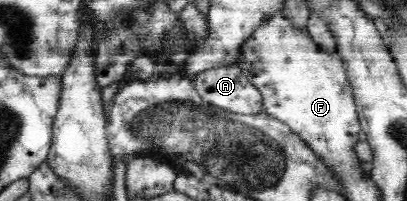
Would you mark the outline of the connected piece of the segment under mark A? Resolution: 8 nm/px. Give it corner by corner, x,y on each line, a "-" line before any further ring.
238,63
209,67
193,78
200,97
214,105
242,115
262,115
264,96
250,83

